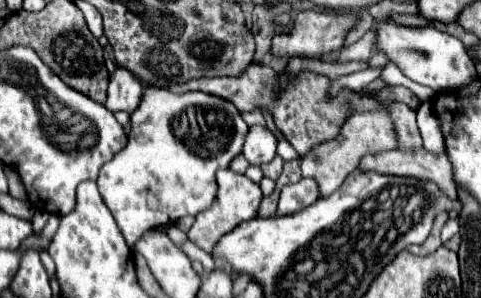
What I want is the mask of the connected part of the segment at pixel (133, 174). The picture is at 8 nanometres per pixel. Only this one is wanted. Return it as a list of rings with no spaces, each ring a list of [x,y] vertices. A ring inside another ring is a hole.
[[[149,85],[143,93],[139,107],[131,113],[131,131],[127,145],[109,163],[101,167],[97,187],[103,195],[105,205],[113,213],[123,237],[129,247],[149,229],[167,225],[169,221],[179,221],[185,215],[197,215],[199,211],[211,207],[217,195],[217,169],[227,169],[231,159],[241,153],[243,139],[247,135],[247,123],[233,103],[219,99],[217,95],[207,95],[205,91],[171,93],[163,87]],[[189,105],[203,109],[223,109],[233,121],[233,133],[225,143],[225,149],[213,157],[199,157],[189,151],[189,147],[175,137],[171,119],[175,119]]]

